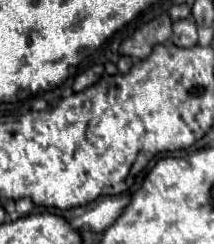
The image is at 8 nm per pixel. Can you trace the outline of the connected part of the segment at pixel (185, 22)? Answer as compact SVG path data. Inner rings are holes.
M182 19L174 23L174 43L178 47L192 47L196 45L196 23L192 19Z

